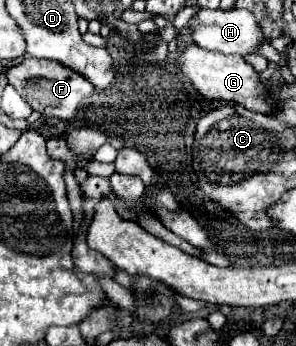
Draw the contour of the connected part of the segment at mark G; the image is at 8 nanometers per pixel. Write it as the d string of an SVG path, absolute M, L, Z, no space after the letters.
M187 45L185 49L179 51L179 59L177 59L177 67L183 71L183 75L191 81L193 89L199 93L201 99L205 99L207 103L239 103L247 109L253 111L269 111L275 109L275 99L271 95L267 95L267 85L263 87L257 81L257 73L253 71L253 67L241 57L241 55L225 55L225 53L217 53L217 51L205 51L197 45Z

